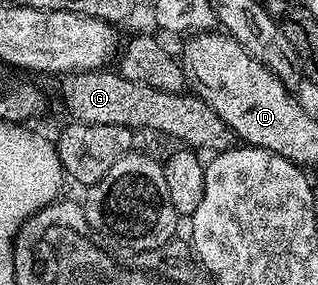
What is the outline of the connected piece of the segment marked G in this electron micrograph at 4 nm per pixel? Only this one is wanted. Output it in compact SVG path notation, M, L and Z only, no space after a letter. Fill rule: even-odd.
M105 68L102 70L82 70L63 75L59 79L60 98L64 101L66 109L72 113L71 117L77 122L86 124L110 124L111 126L127 126L133 132L139 130L161 130L164 134L169 134L172 138L184 138L183 145L188 148L199 148L208 150L207 152L219 152L221 150L231 150L237 145L238 139L234 131L225 124L218 116L214 108L208 106L203 97L196 98L189 92L171 94L162 92L153 86L138 84L134 80L126 80L115 69Z

